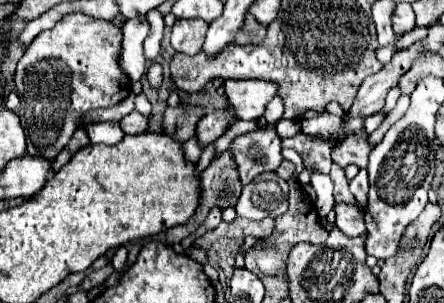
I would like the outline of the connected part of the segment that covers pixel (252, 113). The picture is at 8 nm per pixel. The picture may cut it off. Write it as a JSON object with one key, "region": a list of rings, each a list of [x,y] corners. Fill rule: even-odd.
{"region":[[[258,79],[224,81],[224,95],[228,107],[232,107],[236,119],[260,119],[266,105],[276,95],[276,85]]]}

